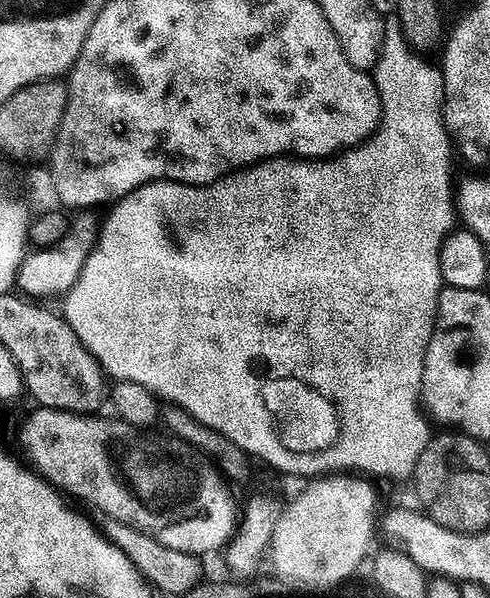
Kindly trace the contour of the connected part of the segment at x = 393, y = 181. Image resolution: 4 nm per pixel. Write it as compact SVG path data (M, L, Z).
M395 18L385 19L384 44L380 47L380 57L374 69L376 89L380 95L380 124L376 131L361 144L345 148L343 152L335 153L327 158L297 158L291 154L272 156L268 160L259 160L257 164L251 164L249 168L239 168L237 172L223 176L220 180L215 180L213 184L179 184L173 180L152 180L148 184L138 186L130 194L121 196L107 209L107 211L109 210L108 217L103 217L100 231L96 237L96 245L93 246L92 252L86 258L74 286L62 300L64 319L68 321L74 334L78 334L78 338L84 343L86 350L90 350L90 354L100 364L105 377L111 378L113 381L129 380L146 386L146 390L153 392L161 401L177 404L182 410L194 414L194 418L198 418L198 422L210 426L210 430L218 430L218 434L230 438L230 442L234 442L234 446L238 446L249 457L257 456L262 463L269 464L270 467L277 468L278 471L285 472L288 476L316 478L321 474L353 472L367 474L372 478L389 476L392 480L405 479L407 481L411 477L412 471L416 469L418 458L422 458L422 450L426 450L430 439L430 431L428 432L430 420L422 411L420 387L422 386L426 346L430 346L430 338L436 331L436 303L442 287L440 247L444 237L453 231L458 220L452 181L450 182L448 178L450 172L448 159L452 156L453 141L450 139L448 125L444 122L444 73L437 65L435 68L430 61L423 60L420 56L423 55L419 51L413 50L404 40L398 20Z

